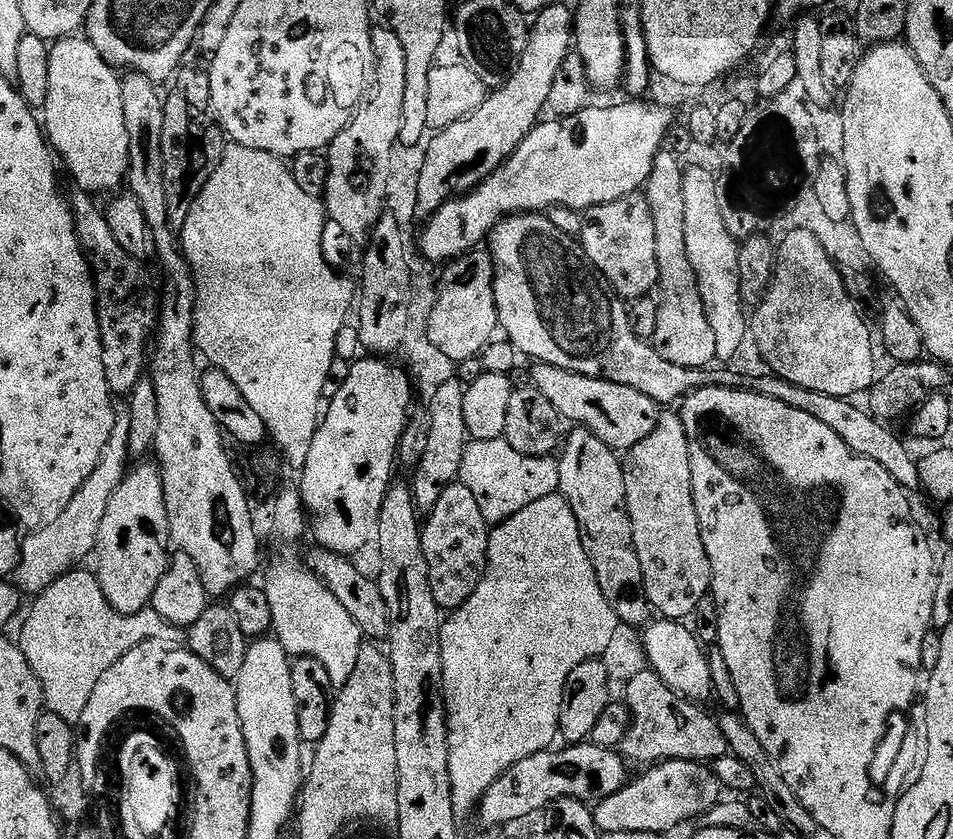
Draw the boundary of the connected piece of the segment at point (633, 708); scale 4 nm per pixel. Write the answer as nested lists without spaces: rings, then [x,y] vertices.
[[[645,670],[635,674],[622,693],[631,720],[619,751],[629,765],[655,766],[665,760],[713,762],[729,755],[728,743],[714,715],[703,712],[699,703],[680,696],[658,674]]]

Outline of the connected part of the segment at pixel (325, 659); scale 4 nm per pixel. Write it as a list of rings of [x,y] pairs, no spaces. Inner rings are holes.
[[[284,552],[268,568],[268,581],[262,584],[266,598],[270,602],[272,615],[272,632],[275,639],[280,641],[283,648],[288,651],[289,657],[299,658],[309,656],[322,666],[326,666],[326,674],[330,674],[333,689],[339,690],[350,682],[350,674],[354,674],[354,665],[358,663],[358,650],[366,643],[366,637],[361,632],[358,622],[350,618],[346,606],[334,596],[327,585],[316,577],[316,573],[306,567],[305,561],[300,560],[292,552]]]

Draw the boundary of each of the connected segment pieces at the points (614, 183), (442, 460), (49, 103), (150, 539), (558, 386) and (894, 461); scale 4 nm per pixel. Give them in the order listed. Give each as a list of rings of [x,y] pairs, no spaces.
[[[636,98],[628,102],[632,104],[609,108],[589,106],[577,116],[537,123],[503,165],[478,187],[448,200],[427,217],[428,225],[420,236],[421,254],[428,260],[451,262],[483,245],[480,243],[489,239],[492,227],[505,216],[557,208],[583,210],[643,189],[668,132],[667,110],[644,102]]]
[[[446,378],[439,387],[433,389],[432,404],[427,405],[430,414],[430,438],[427,440],[426,454],[418,462],[410,479],[412,497],[416,503],[416,511],[427,514],[434,510],[438,498],[442,498],[442,490],[446,486],[457,483],[462,466],[462,454],[464,448],[470,443],[470,437],[466,430],[466,418],[462,415],[462,402],[465,385],[452,378]]]
[[[83,35],[67,36],[51,45],[50,94],[46,94],[46,106],[42,109],[42,128],[55,155],[68,167],[76,179],[76,188],[89,194],[108,192],[125,183],[128,174],[130,134],[126,134],[126,114],[122,110],[121,77],[117,69],[111,68],[94,50],[94,46]]]
[[[148,462],[137,463],[140,465],[137,468],[135,465],[118,490],[114,490],[102,526],[98,526],[94,553],[94,575],[102,586],[102,594],[106,594],[106,602],[110,602],[118,614],[127,616],[151,605],[154,590],[158,590],[158,582],[162,582],[170,559],[170,533],[160,466],[156,462],[144,463]]]
[[[536,362],[531,366],[531,383],[539,392],[546,394],[546,398],[550,398],[550,406],[558,410],[560,417],[565,421],[573,420],[573,425],[589,428],[607,448],[627,450],[638,446],[638,442],[656,428],[658,405],[630,386],[590,378],[549,364]]]
[[[775,374],[767,375],[758,377],[754,384],[754,390],[758,394],[769,396],[778,402],[786,402],[786,406],[794,406],[794,410],[802,410],[810,414],[810,418],[818,418],[818,422],[830,426],[830,430],[834,430],[834,434],[838,434],[838,438],[842,438],[842,442],[846,442],[846,446],[850,446],[854,454],[878,462],[882,470],[886,470],[886,474],[890,474],[890,478],[894,478],[894,482],[898,482],[905,490],[921,487],[917,457],[914,458],[908,453],[907,446],[888,429],[891,427],[885,421],[876,419],[863,407],[860,409],[851,399],[830,394],[818,394],[814,390],[794,386]]]

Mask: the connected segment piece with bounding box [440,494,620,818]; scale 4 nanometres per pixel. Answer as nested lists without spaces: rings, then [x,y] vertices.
[[[559,494],[546,498],[538,498],[538,502],[530,502],[526,510],[518,510],[508,520],[495,525],[488,538],[488,568],[484,571],[482,582],[478,582],[478,590],[470,594],[470,598],[462,607],[455,609],[452,616],[440,625],[440,645],[442,646],[442,678],[444,679],[444,709],[448,712],[448,749],[450,750],[450,786],[452,787],[452,801],[454,814],[464,818],[477,811],[480,800],[522,758],[530,758],[534,754],[551,749],[558,740],[560,730],[560,715],[564,705],[564,691],[566,678],[574,674],[574,666],[582,666],[582,662],[600,658],[609,641],[613,638],[620,620],[614,614],[610,602],[606,602],[606,594],[602,594],[602,586],[598,586],[598,578],[594,574],[594,566],[590,566],[590,558],[586,554],[586,546],[580,537],[580,523],[574,518],[574,510],[570,510],[570,502]]]

